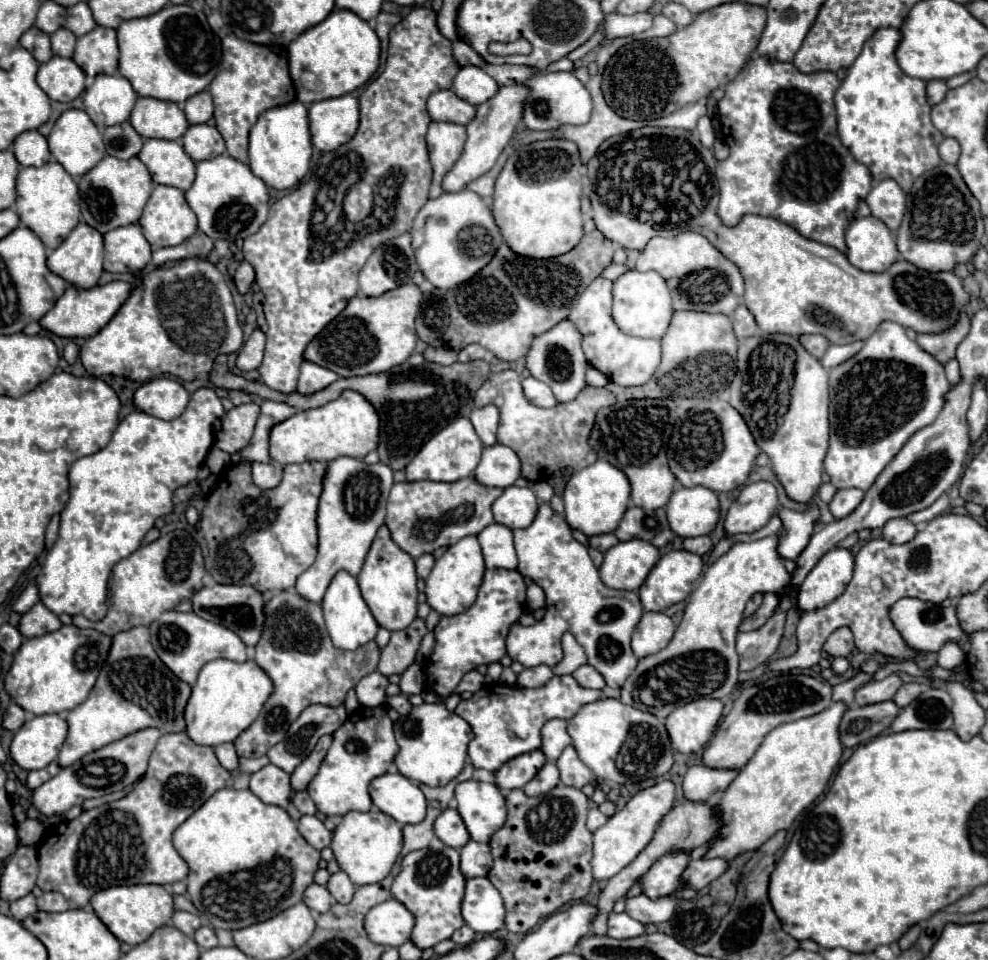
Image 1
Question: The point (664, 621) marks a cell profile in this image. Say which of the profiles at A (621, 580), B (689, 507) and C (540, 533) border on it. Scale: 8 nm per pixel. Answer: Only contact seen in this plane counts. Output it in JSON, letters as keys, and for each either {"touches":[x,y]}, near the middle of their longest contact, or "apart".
{"A":"apart","B":"apart","C":{"touches":[631,635]}}

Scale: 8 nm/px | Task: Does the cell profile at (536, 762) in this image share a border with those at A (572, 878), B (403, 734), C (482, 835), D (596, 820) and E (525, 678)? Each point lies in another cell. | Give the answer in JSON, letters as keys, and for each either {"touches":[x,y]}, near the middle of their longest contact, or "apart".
{"A":{"touches":[513,789]},"B":"apart","C":{"touches":[499,787]},"D":"apart","E":"apart"}

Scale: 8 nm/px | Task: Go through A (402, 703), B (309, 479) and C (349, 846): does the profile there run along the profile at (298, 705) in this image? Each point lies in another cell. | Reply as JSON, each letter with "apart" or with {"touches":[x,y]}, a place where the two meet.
{"A":"apart","B":{"touches":[279,591]},"C":"apart"}

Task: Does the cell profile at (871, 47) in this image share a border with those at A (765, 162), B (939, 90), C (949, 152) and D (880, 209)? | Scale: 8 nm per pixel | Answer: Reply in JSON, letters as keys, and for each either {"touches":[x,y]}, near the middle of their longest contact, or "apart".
{"A":{"touches":[842,142]},"B":{"touches":[926,96]},"C":{"touches":[937,150]},"D":{"touches":[894,181]}}

